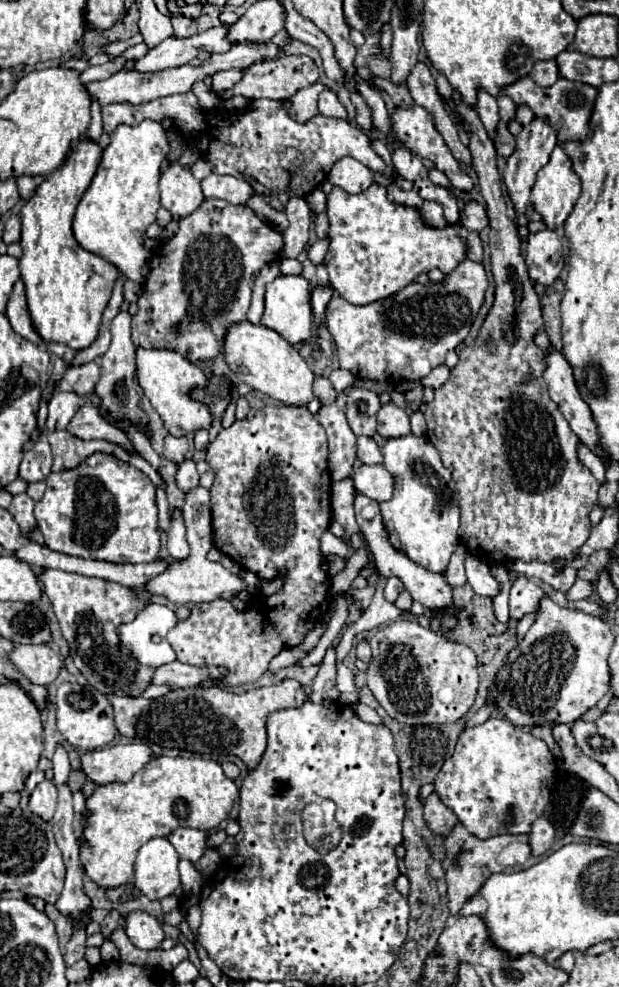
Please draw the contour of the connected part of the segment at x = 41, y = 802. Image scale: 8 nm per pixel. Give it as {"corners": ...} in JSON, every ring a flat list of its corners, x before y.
{"corners":[[44,780,30,794,28,808,30,808,30,812,38,814,42,820,52,822,52,816,54,816,54,810,56,810,56,798,58,798,58,792,56,792,54,782]]}

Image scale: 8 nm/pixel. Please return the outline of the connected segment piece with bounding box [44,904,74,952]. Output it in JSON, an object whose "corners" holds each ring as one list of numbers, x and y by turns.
{"corners":[[46,904,46,916,56,924,56,934,58,934,58,938,60,938,60,950,64,952,64,946,68,944,68,940,72,938,72,932,74,932,74,928,72,928,72,924,54,908,54,904]]}

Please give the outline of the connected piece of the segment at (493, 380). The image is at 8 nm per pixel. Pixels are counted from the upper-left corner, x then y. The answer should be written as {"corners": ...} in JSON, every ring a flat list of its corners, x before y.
{"corners":[[454,92,454,100,458,104,458,114,462,116,464,120,464,126,468,130,468,136,470,136,470,152,472,152,472,166,478,174,478,180,480,180,480,190,482,190,482,196,486,200,486,212,488,212,488,218,490,218,490,234,488,234,488,248,490,248,490,262,492,262,492,274,494,274,494,282,496,282,496,294,494,294,494,304,478,332,478,338,466,346,462,352,460,352,460,360,458,364,452,368,452,374,448,378,448,382,444,386,440,386,436,390,436,396,430,404,426,404,426,410,424,410,424,418,428,422,428,438,430,442,434,444,434,448,440,452,442,456,442,464,450,470,456,486,458,486,458,494,460,494,460,510,462,510,462,516,460,516,460,542,462,546,466,546,468,554,474,556,474,558,480,558,482,562,486,562,488,566,504,566,504,564,510,564,514,560,524,560,524,562,554,562,556,558,562,558,562,560,576,560,580,554,580,546,588,540,590,536,590,530,592,530,592,524,590,524,590,510,598,504,598,490,600,490,600,484,596,482,596,478,592,476,592,472,578,460,578,436,570,430,568,422,564,420,564,416,560,414,558,406,548,398,548,392,546,392,546,384,544,384,544,370,546,370,546,360,544,360,544,354,542,350,534,344,534,336,540,332,540,328,544,326,544,320,542,320,542,312,540,312,540,302,538,302,538,296,534,292,534,282,530,280,528,276,528,270,526,270,526,264,524,264,524,254,522,254,522,238,518,236,518,230,516,230,516,224,508,218,506,214,506,198,504,198,504,190,502,190,502,180,500,180,500,174,498,174,498,168,496,168,496,148,494,148,494,142,488,138,476,110,468,110,468,106,464,106,460,102,460,96]]}

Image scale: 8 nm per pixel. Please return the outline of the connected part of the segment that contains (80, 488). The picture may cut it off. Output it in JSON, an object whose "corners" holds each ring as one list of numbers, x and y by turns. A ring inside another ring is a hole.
{"corners":[[92,454,72,470,52,472,34,516,54,552,116,564,154,562,160,556,154,484,138,468,108,454]]}

